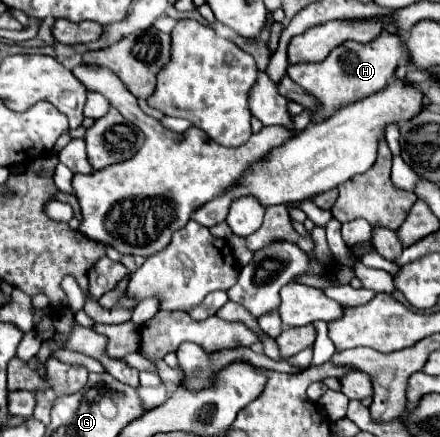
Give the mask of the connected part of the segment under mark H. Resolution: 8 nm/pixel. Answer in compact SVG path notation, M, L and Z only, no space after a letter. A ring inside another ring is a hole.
M381 30L381 34L367 44L359 44L353 40L339 44L329 52L329 56L323 62L289 66L287 76L295 84L303 86L321 104L323 114L313 114L311 122L321 122L323 118L329 118L335 110L347 104L353 104L361 98L367 98L375 92L381 92L393 78L395 68L399 66L399 60L405 56L401 42L403 42L403 36L399 32Z

